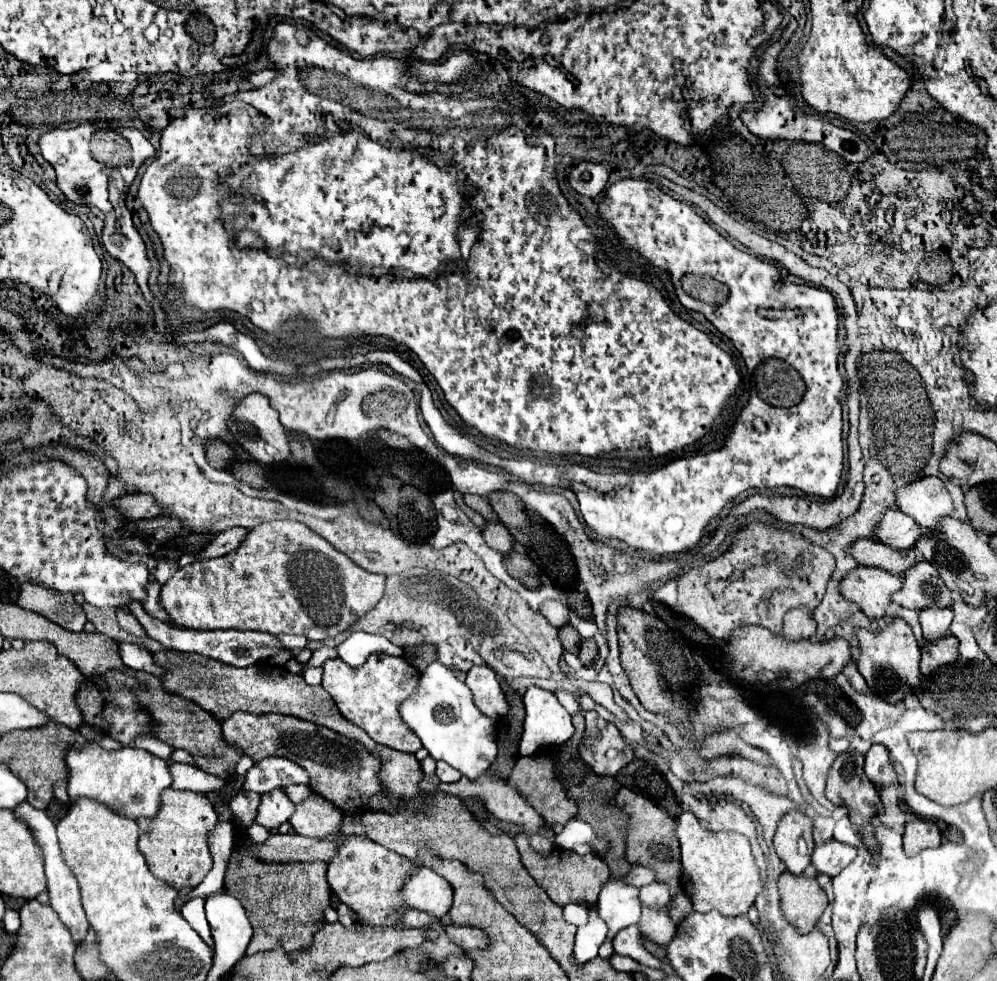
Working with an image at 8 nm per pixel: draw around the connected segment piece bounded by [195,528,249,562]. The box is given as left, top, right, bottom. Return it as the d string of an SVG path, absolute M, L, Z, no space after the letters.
M227 528L227 530L223 530L223 532L219 532L199 554L197 554L197 562L199 560L209 560L209 558L219 558L219 556L225 556L225 554L229 554L229 552L233 552L239 544L241 544L241 540L245 538L245 534L247 534L249 530L245 530L245 528Z

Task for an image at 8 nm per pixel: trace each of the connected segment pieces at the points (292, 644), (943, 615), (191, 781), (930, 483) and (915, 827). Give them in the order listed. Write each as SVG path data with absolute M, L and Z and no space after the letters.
M277 634L275 636L289 652L293 652L293 654L297 654L303 646L307 646L307 640L303 638L303 636L291 636L291 634Z
M927 608L921 610L919 620L923 628L923 638L927 642L937 642L949 634L953 612L951 608Z
M173 764L169 766L169 772L173 776L173 788L175 790L191 790L197 794L209 794L209 792L223 792L227 788L225 780L211 776L191 764Z
M927 476L899 488L897 506L901 512L911 516L921 528L927 530L937 530L941 526L941 520L953 516L955 512L945 484L935 476Z
M915 818L905 824L903 848L905 848L907 856L915 856L927 848L937 848L939 844L941 844L941 832L935 826L935 822Z

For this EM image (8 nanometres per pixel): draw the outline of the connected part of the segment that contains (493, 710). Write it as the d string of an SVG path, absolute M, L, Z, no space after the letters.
M473 666L467 672L465 684L473 692L473 702L475 706L489 718L497 720L507 714L509 704L501 692L501 686L497 682L495 672L489 666Z

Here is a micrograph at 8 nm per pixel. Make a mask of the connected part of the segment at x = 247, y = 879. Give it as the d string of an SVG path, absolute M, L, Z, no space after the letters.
M237 824L235 832L235 850L225 874L225 888L231 896L235 896L243 908L247 910L247 916L253 926L253 938L249 942L247 954L255 954L261 950L271 950L275 946L283 946L285 950L297 950L311 944L313 934L321 924L325 924L323 910L331 902L331 888L327 884L325 862L311 862L311 864L263 864L249 856L247 850L251 846L251 840L245 836L247 828L241 828Z

